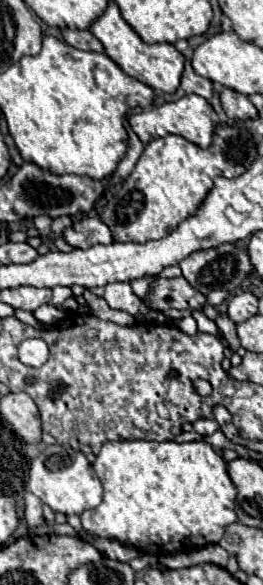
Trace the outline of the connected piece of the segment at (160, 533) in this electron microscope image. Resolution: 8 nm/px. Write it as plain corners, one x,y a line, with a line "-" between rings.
118,440
104,442
96,456
94,470
104,486
102,504
94,510
80,514
82,528
100,538
118,540
126,546
150,554
172,554
180,550
194,550
202,544
220,542
224,528
236,522
234,500
236,486
232,484
226,462
204,440
200,442
144,442
144,440

